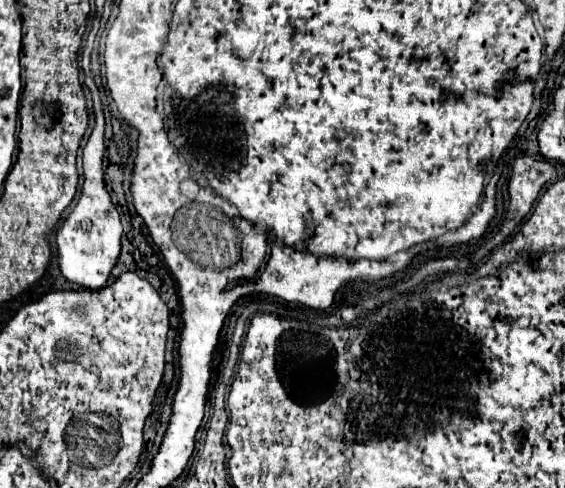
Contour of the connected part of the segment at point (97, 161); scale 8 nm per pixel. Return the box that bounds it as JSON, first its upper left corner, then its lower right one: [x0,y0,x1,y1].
[56,27,122,289]

